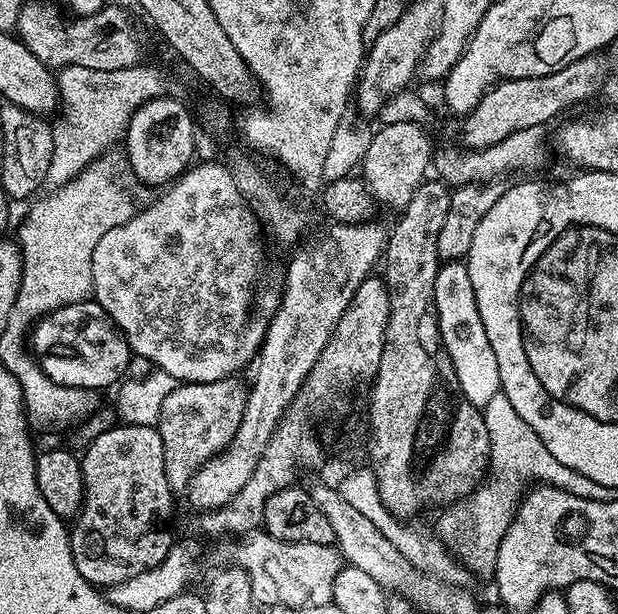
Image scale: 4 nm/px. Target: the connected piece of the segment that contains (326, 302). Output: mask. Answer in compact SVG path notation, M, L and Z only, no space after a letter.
M368 221L365 223L347 224L332 222L331 227L324 229L320 235L315 235L291 260L287 263L287 284L283 287L283 296L279 299L279 309L275 316L270 316L267 324L267 332L263 335L263 345L257 352L257 358L254 360L255 376L251 379L251 387L247 391L247 405L243 410L241 425L233 437L233 441L224 451L220 451L209 461L205 461L197 469L197 473L192 475L187 483L185 498L196 507L196 512L206 513L215 511L218 507L224 507L231 502L241 489L253 477L253 469L257 469L257 461L262 457L265 445L269 443L273 433L280 420L283 419L291 403L299 395L300 388L317 357L321 355L321 349L331 340L333 329L337 321L341 321L341 313L353 301L353 293L372 274L375 262L380 262L384 254L388 228L382 227L378 221Z

